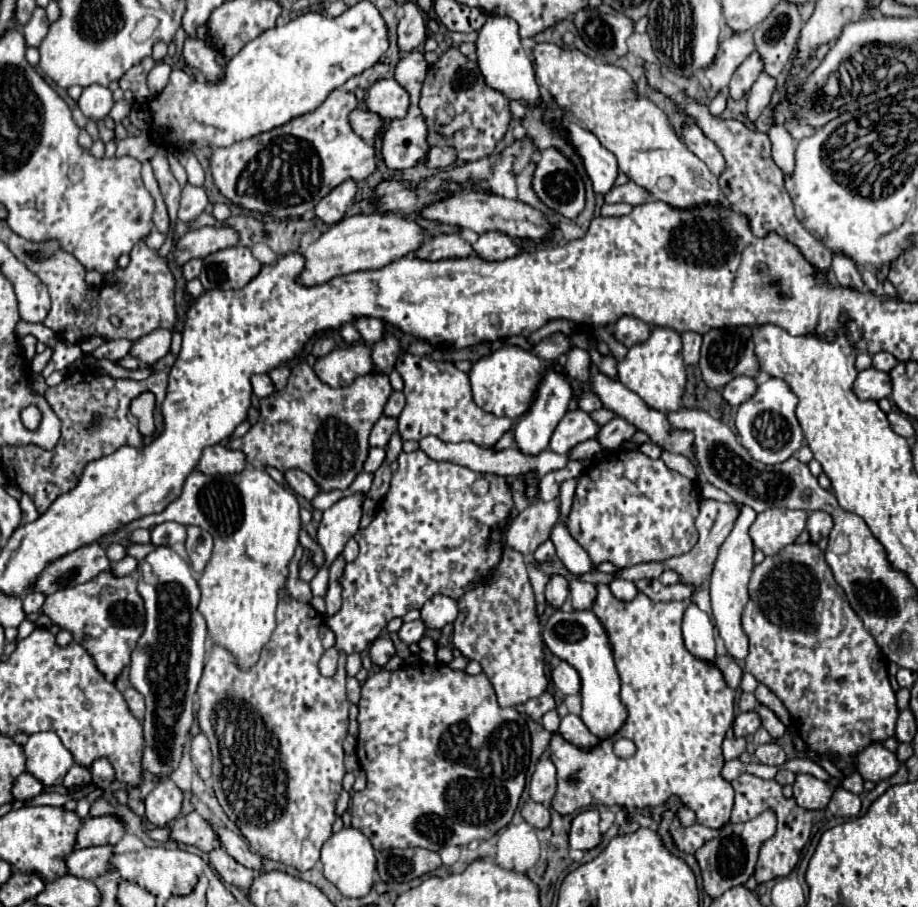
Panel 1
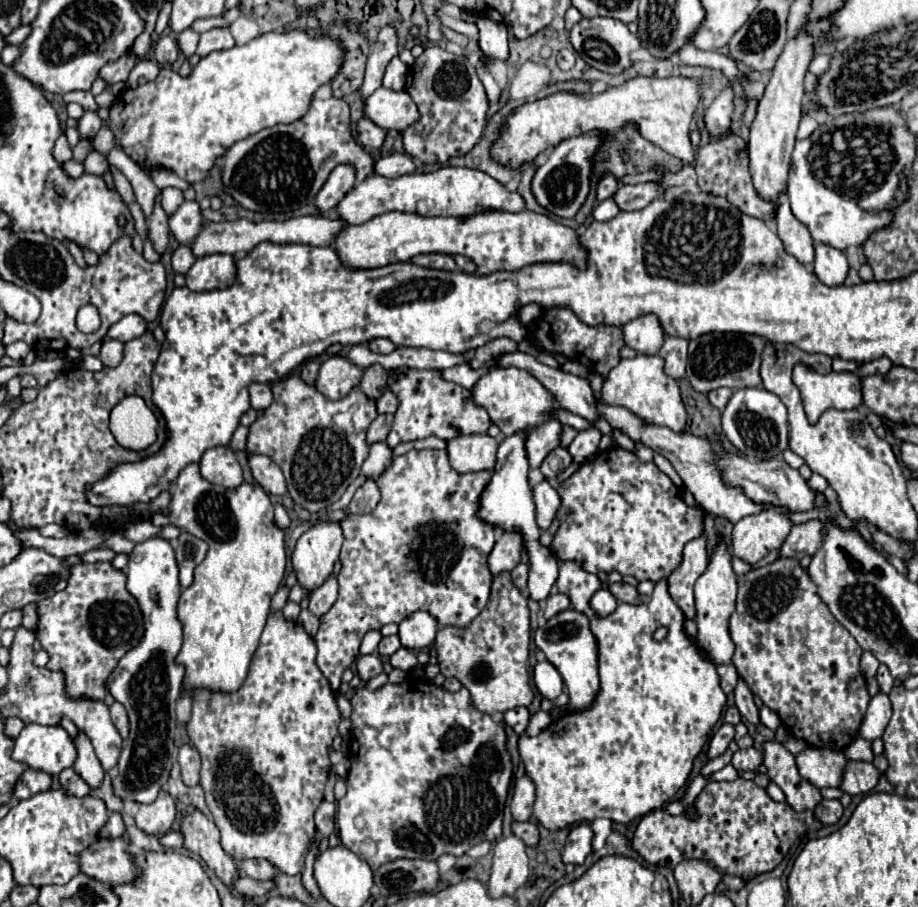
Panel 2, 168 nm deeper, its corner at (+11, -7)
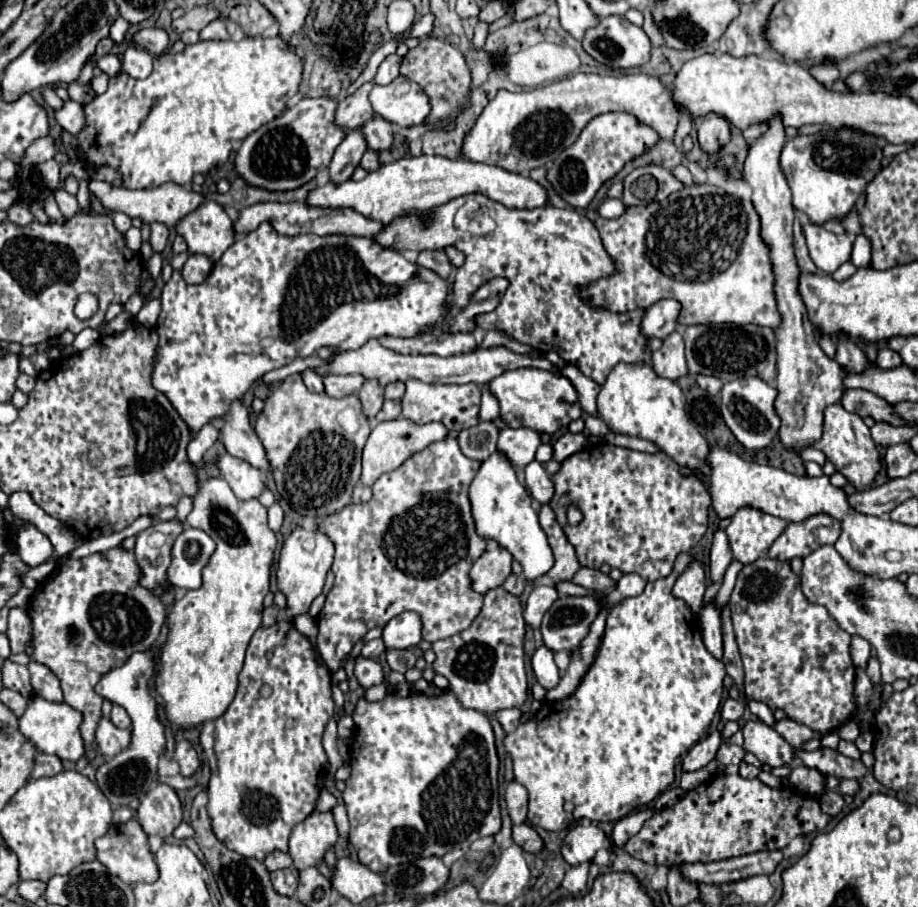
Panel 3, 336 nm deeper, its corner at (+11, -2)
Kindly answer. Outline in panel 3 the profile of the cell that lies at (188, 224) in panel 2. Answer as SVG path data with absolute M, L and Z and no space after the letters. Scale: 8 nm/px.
M204 201L198 209L182 217L176 231L186 239L190 253L208 255L212 261L218 261L234 243L232 219L214 201Z

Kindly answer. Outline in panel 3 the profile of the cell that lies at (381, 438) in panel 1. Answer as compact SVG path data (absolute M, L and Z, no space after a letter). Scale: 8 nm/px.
M384 401L384 407L380 409L380 413L376 415L376 421L392 421L400 417L400 401Z

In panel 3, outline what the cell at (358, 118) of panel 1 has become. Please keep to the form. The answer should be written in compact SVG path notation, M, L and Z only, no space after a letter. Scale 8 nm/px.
M372 117L364 127L362 133L368 141L368 147L374 151L388 149L392 145L392 125L382 117Z

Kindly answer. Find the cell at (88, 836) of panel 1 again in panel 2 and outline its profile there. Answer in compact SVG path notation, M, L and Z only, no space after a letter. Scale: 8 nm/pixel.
M112 812L110 814L110 820L106 822L106 826L102 828L102 832L100 832L100 838L118 838L118 836L122 836L124 834L124 822L122 822L122 816L118 814L118 812Z

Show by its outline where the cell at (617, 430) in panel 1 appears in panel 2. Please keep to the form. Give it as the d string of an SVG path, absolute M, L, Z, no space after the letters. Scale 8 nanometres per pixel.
M592 426L590 430L586 430L586 432L578 432L578 436L572 440L572 444L568 446L568 452L570 452L570 456L572 456L572 460L574 462L578 462L578 464L582 464L582 462L586 462L592 454L596 454L598 452L598 442L600 442L600 432Z

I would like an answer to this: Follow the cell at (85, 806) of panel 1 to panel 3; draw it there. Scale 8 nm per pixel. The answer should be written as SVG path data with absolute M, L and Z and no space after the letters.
M114 705L114 707L112 707L112 723L114 723L116 727L120 727L120 729L128 729L128 727L132 725L126 709L120 707L120 705Z

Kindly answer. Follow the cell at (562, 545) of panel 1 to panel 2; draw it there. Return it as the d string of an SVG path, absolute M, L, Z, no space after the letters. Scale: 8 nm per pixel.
M542 480L540 484L536 484L532 488L532 494L536 502L536 522L542 530L546 530L552 524L556 510L560 508L560 496L548 480Z

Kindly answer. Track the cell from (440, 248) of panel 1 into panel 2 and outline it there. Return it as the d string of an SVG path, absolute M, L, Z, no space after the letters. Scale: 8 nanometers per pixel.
M418 254L412 258L414 264L424 266L424 268L436 268L436 270L456 270L456 262L448 254Z

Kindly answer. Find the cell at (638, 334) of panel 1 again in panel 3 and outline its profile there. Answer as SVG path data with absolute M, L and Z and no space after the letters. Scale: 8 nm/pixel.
M662 299L662 301L654 303L652 307L648 307L644 311L644 317L640 323L642 335L648 339L668 337L678 327L676 325L676 313L678 311L680 311L680 305L676 305L676 301L672 301L672 299Z

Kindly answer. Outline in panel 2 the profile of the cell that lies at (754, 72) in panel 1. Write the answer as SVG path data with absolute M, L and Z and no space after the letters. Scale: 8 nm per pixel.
M726 88L714 98L712 106L704 114L704 124L710 138L720 138L728 134L732 124L730 122L732 112L734 112L734 94L732 94L732 88Z

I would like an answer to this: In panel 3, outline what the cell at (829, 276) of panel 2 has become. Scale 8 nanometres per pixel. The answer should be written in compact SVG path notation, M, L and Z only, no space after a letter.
M804 225L806 243L810 249L810 257L816 263L816 267L824 273L834 273L842 263L850 259L852 253L852 241L846 233L832 233L826 227L820 225Z

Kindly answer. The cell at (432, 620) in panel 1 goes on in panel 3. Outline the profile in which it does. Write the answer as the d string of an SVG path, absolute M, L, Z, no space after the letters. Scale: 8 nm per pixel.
M404 611L394 617L382 633L386 649L408 649L422 641L422 619L418 613Z

